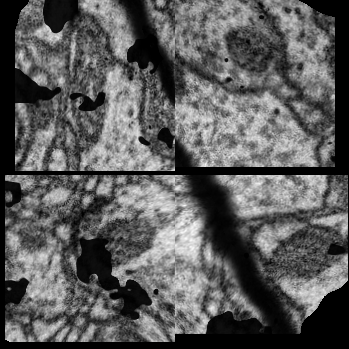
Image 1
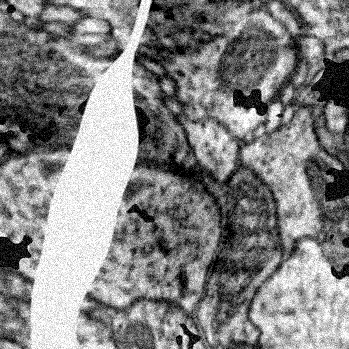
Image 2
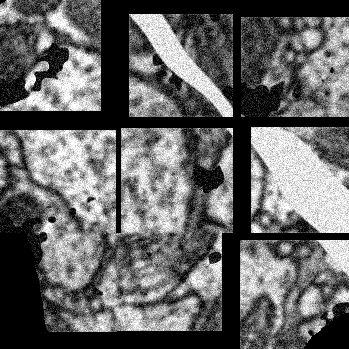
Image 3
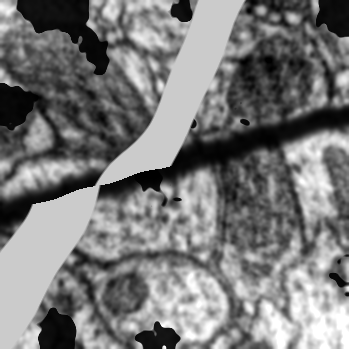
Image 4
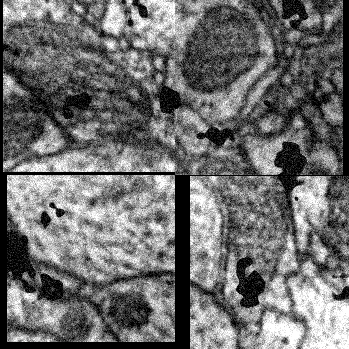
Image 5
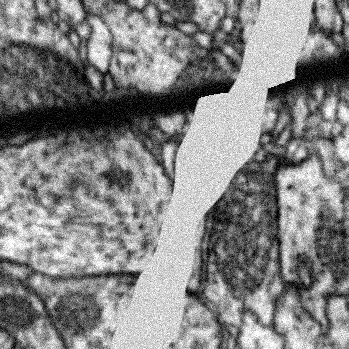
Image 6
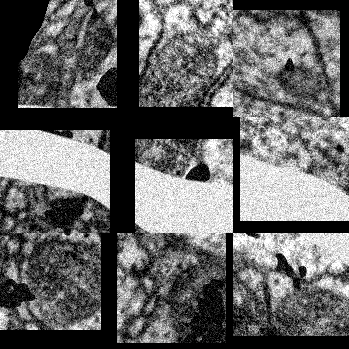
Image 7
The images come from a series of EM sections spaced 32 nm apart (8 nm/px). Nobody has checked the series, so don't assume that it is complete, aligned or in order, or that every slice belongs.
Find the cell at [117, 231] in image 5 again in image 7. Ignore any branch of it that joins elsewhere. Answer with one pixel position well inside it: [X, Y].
[293, 144]

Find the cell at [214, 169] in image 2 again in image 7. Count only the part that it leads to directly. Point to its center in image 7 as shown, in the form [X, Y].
[129, 253]

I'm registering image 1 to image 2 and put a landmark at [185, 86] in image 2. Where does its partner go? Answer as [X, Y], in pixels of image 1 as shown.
[196, 224]

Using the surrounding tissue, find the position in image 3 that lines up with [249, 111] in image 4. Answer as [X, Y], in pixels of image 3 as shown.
[320, 147]

